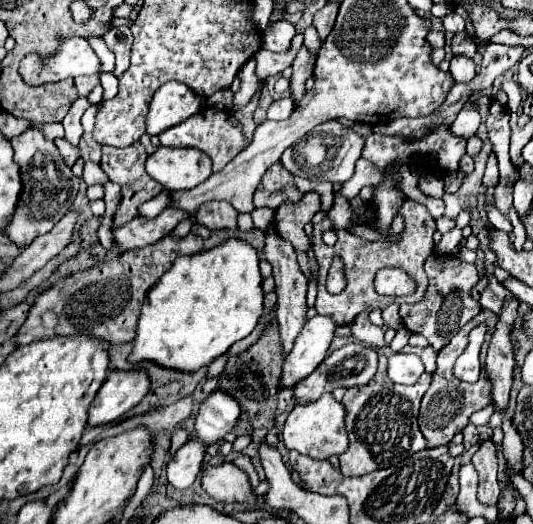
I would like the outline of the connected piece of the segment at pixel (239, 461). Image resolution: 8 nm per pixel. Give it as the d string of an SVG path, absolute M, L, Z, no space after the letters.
M239 455L233 463L235 463L241 471L245 471L245 473L247 473L247 477L249 477L249 481L251 481L251 487L257 487L257 485L259 485L259 479L257 479L255 467L253 467L253 463L251 463L251 459L249 459L249 457Z

